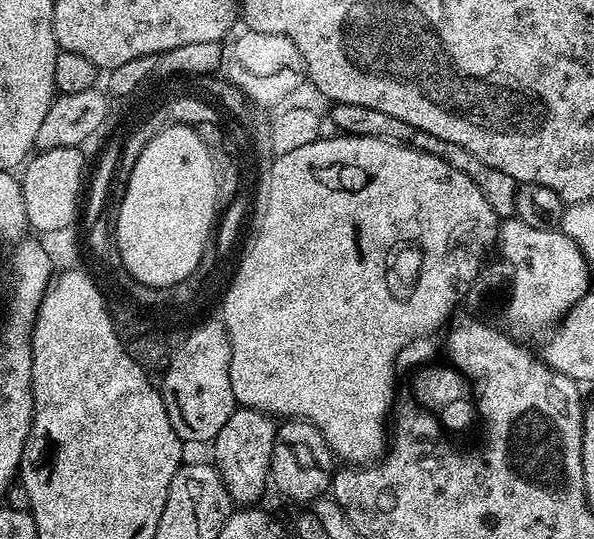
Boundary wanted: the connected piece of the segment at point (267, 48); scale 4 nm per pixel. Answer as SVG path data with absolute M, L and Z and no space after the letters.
M245 30L243 32L244 35L240 35L236 40L232 43L232 48L225 50L222 55L222 72L224 71L224 75L229 84L236 86L248 102L252 105L255 105L260 109L276 109L281 106L285 101L291 100L292 94L295 93L296 90L299 89L300 86L305 86L306 83L306 68L304 65L304 58L302 57L302 53L298 53L298 49L294 45L294 41L290 41L290 37L286 37L285 35L275 35L274 33L258 33L257 31Z

